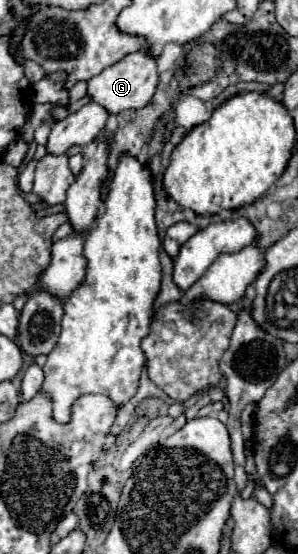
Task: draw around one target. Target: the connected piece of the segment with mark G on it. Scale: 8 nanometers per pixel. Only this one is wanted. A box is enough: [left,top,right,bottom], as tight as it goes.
[88,50,158,114]

